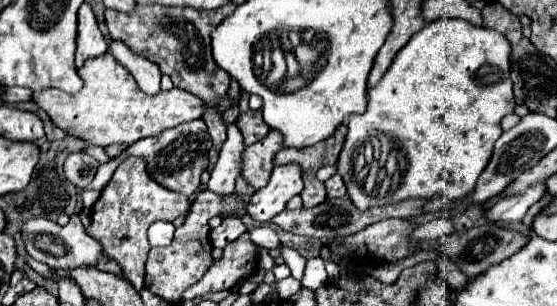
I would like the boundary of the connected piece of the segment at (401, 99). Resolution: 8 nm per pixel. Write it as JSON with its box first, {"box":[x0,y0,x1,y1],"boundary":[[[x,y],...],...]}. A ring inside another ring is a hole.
{"box":[338,20,516,210],"boundary":[[[436,20],[416,32],[416,36],[412,36],[412,40],[396,54],[392,68],[388,68],[378,86],[368,92],[368,110],[364,114],[352,114],[348,120],[348,136],[338,158],[338,174],[344,178],[348,196],[352,198],[356,208],[368,210],[372,206],[396,204],[406,198],[430,200],[434,196],[442,196],[448,204],[452,204],[474,192],[476,180],[492,156],[494,142],[502,134],[500,120],[502,116],[512,114],[516,106],[508,60],[510,42],[504,40],[500,32],[472,26],[464,20]],[[378,132],[390,136],[392,142],[398,142],[408,160],[408,168],[404,172],[400,188],[392,194],[392,200],[386,202],[373,202],[373,197],[365,191],[362,195],[362,188],[354,186],[352,180],[352,156],[358,142],[370,140]]]}

